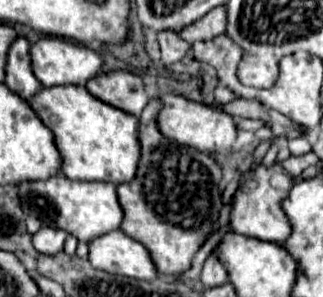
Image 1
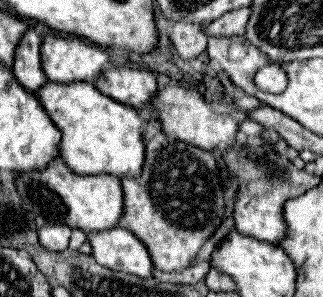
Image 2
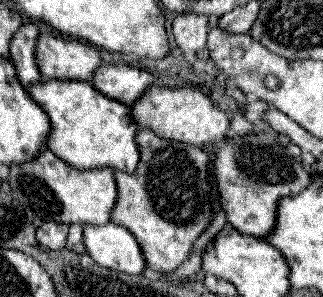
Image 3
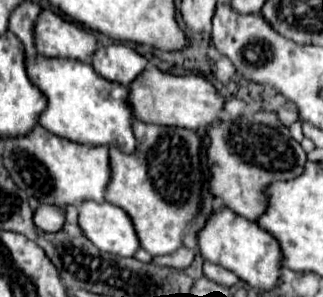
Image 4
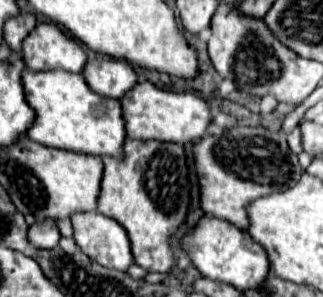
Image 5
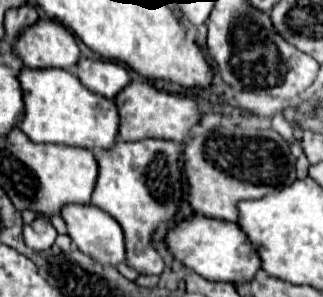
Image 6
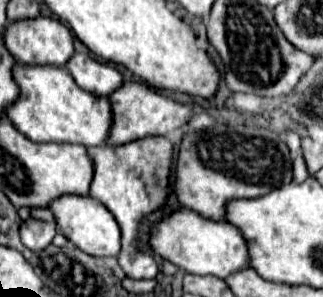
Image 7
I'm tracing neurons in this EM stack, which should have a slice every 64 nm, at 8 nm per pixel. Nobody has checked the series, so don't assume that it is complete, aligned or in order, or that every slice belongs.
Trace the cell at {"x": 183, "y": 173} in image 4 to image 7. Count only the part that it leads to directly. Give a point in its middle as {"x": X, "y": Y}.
{"x": 132, "y": 180}

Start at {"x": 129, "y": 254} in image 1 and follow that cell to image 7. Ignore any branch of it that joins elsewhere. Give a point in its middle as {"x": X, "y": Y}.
{"x": 87, "y": 224}

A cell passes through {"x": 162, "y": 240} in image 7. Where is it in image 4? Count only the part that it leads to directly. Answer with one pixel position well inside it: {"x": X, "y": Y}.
{"x": 239, "y": 244}

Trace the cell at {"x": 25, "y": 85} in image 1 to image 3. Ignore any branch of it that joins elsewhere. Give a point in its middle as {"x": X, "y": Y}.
{"x": 22, "y": 50}

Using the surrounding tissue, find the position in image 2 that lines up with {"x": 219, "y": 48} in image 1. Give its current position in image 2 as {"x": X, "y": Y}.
{"x": 234, "y": 51}

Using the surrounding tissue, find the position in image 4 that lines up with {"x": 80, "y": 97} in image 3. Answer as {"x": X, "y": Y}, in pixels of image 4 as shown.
{"x": 83, "y": 80}

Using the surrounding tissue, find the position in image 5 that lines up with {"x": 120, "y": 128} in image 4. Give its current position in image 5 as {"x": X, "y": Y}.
{"x": 118, "y": 144}

